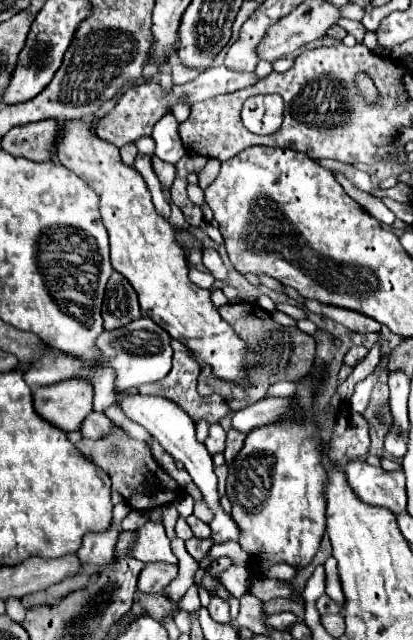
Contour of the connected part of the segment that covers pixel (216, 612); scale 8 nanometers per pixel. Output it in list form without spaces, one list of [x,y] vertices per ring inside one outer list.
[[[213,596],[211,598],[211,604],[209,604],[209,614],[215,622],[219,624],[229,624],[231,616],[229,616],[229,604],[225,600],[221,600],[219,596]]]

